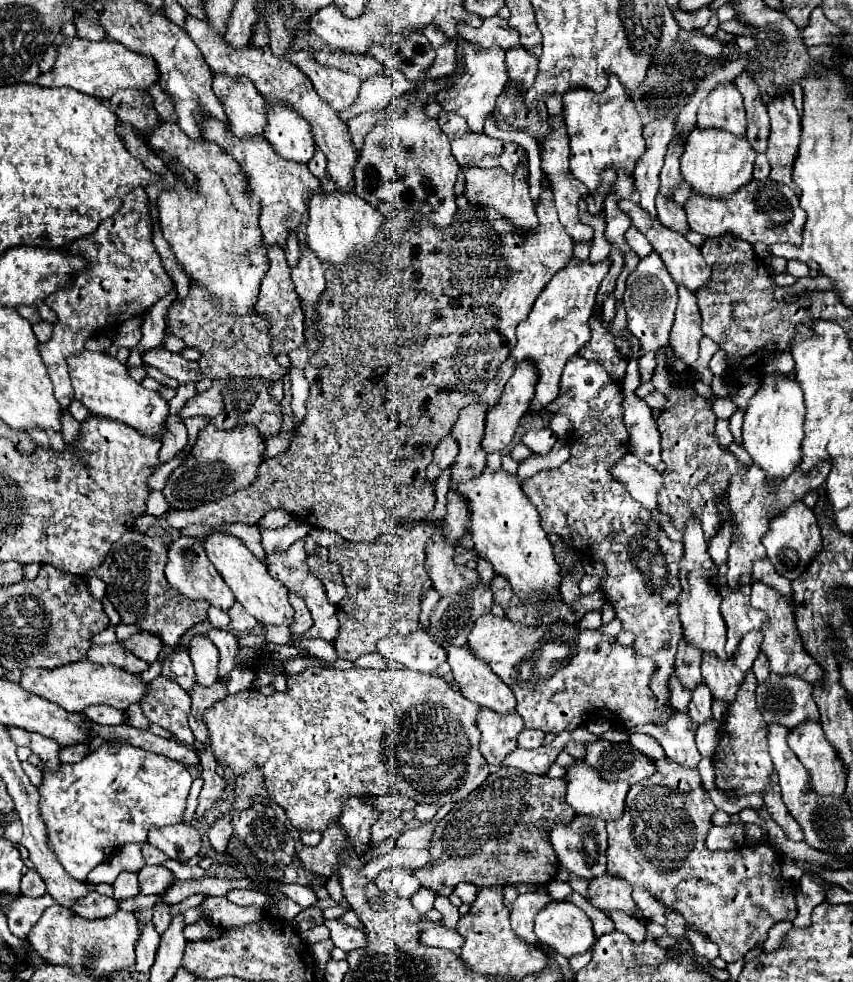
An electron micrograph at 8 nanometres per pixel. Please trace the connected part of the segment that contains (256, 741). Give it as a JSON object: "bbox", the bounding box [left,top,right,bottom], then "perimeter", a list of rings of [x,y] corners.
{"bbox":[204,667,490,831],"perimeter":[[[388,667],[386,671],[376,671],[376,669],[306,669],[298,675],[288,675],[288,691],[286,693],[274,693],[272,697],[262,695],[256,689],[240,691],[236,695],[230,695],[210,709],[204,711],[204,723],[210,729],[210,741],[212,741],[212,751],[216,759],[224,765],[228,765],[234,775],[244,773],[258,765],[264,773],[266,779],[266,789],[270,797],[286,811],[288,819],[296,829],[308,829],[308,831],[324,831],[330,823],[338,821],[342,813],[342,803],[350,795],[388,795],[388,793],[402,793],[412,797],[418,803],[438,803],[446,805],[450,801],[460,801],[468,793],[472,793],[482,781],[490,775],[488,765],[484,757],[478,751],[478,739],[480,731],[476,727],[476,715],[480,711],[480,705],[468,701],[462,693],[456,693],[448,687],[448,683],[442,677],[434,677],[430,673],[418,673],[418,671],[400,671],[396,667]]]}

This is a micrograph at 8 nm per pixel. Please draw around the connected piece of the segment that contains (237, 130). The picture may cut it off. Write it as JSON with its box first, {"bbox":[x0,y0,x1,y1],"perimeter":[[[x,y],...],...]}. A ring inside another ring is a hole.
{"bbox":[212,73,264,137],"perimeter":[[[214,73],[212,89],[222,103],[230,131],[236,137],[254,137],[264,133],[264,97],[256,91],[252,81],[244,77],[232,79],[224,73]]]}

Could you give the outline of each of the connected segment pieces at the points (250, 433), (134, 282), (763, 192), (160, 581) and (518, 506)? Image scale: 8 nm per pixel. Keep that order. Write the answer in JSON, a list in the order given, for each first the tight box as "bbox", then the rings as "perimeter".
[{"bbox":[162,425,264,509],"perimeter":[[[206,425],[198,433],[194,451],[190,451],[188,459],[170,475],[162,493],[172,509],[194,509],[236,493],[238,489],[246,489],[256,479],[258,467],[264,461],[264,451],[264,437],[260,437],[252,425],[238,425],[228,431]]]},{"bbox":[40,187,172,409],"perimeter":[[[136,187],[124,197],[120,211],[108,221],[102,221],[96,233],[80,237],[68,247],[70,253],[78,253],[88,261],[88,269],[72,279],[72,285],[52,293],[46,305],[58,315],[52,329],[50,341],[40,345],[44,365],[54,385],[56,401],[66,409],[74,400],[74,389],[68,377],[66,357],[76,355],[84,349],[84,341],[94,335],[94,325],[109,325],[118,321],[120,325],[132,315],[140,315],[160,301],[172,285],[166,269],[162,267],[160,255],[152,243],[152,223],[148,213],[148,195],[142,187]]]},{"bbox":[684,179,806,245],"perimeter":[[[772,179],[764,181],[750,181],[748,185],[740,187],[732,197],[704,197],[698,193],[692,193],[688,201],[684,203],[684,211],[688,215],[690,231],[696,231],[704,237],[720,237],[720,235],[734,235],[742,241],[754,243],[790,243],[800,245],[802,241],[802,227],[806,221],[804,209],[800,209],[798,195],[794,189],[780,185]]]},{"bbox":[86,529,208,647],"perimeter":[[[134,529],[126,531],[120,541],[116,541],[104,559],[104,563],[89,571],[86,577],[98,577],[106,583],[106,595],[122,617],[122,623],[136,623],[142,631],[160,635],[164,645],[176,647],[180,637],[196,623],[208,619],[208,601],[192,601],[182,593],[176,593],[164,577],[164,567],[168,561],[168,547],[158,537],[142,535]]]},{"bbox":[454,469,560,599],"perimeter":[[[484,469],[480,477],[460,483],[454,489],[468,501],[470,535],[476,551],[492,563],[498,575],[510,581],[514,593],[522,599],[530,593],[554,595],[556,599],[554,589],[560,585],[558,563],[554,559],[552,545],[540,527],[540,515],[524,495],[516,475],[510,475],[504,469]]]}]

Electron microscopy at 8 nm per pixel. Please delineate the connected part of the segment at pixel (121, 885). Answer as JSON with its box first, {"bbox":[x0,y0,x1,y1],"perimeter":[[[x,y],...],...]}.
{"bbox":[112,871,140,899],"perimeter":[[[122,871],[122,873],[116,877],[116,881],[112,883],[112,887],[114,887],[114,899],[126,899],[126,897],[140,895],[140,887],[138,887],[136,873]]]}

